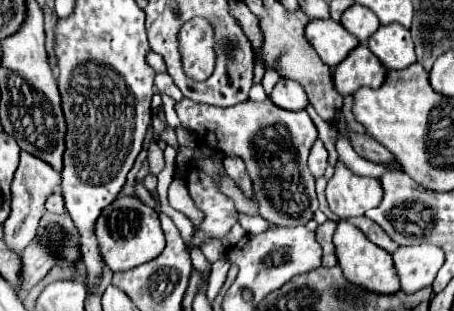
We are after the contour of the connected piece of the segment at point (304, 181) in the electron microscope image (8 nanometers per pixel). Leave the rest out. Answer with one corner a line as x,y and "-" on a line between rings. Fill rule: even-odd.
183,97
177,105
181,127
195,133
199,145
221,151
225,157
239,157
253,181
253,193
259,205
259,215
271,227
307,225
319,203
315,195
315,177
307,167
307,155
317,139
317,129
307,111
285,111
273,105
271,99
263,103
243,101
233,107
215,107

